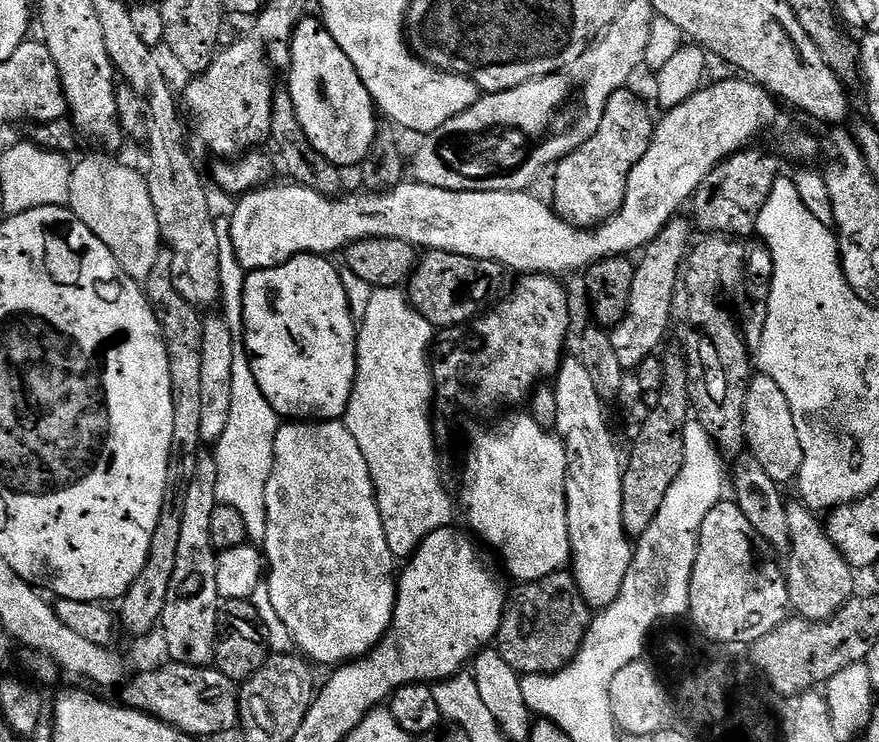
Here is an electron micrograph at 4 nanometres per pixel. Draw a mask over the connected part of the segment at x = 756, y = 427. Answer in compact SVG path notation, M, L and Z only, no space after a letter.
M756 374L749 379L746 390L746 406L744 407L744 438L747 451L766 470L766 474L777 477L781 485L787 486L793 483L794 478L799 477L802 466L802 442L798 442L798 430L794 427L794 414L790 414L790 402L786 402L786 394L778 390L778 382L774 378L763 374Z

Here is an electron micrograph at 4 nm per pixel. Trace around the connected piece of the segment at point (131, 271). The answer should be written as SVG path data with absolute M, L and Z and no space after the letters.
M108 156L76 160L70 178L67 207L114 254L118 266L137 282L148 280L150 270L162 258L162 241L154 202L150 202L148 181L143 171L135 172Z

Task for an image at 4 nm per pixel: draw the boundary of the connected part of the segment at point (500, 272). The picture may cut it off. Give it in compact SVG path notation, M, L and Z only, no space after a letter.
M428 250L417 259L416 269L408 277L406 295L412 303L412 308L418 310L418 314L422 314L422 318L426 318L426 322L430 322L433 329L453 328L459 324L468 324L472 320L477 320L501 299L502 293L505 291L504 275L506 275L504 265L495 264L493 260L470 258L453 252Z

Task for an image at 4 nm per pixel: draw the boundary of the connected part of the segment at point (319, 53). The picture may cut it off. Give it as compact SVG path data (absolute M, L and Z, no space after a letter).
M315 19L301 20L294 30L290 49L292 65L288 68L286 90L312 148L341 170L355 169L376 141L378 108L372 103L368 85L358 78L354 64L346 58L346 54L342 54L338 42L334 42L325 28L323 19Z

